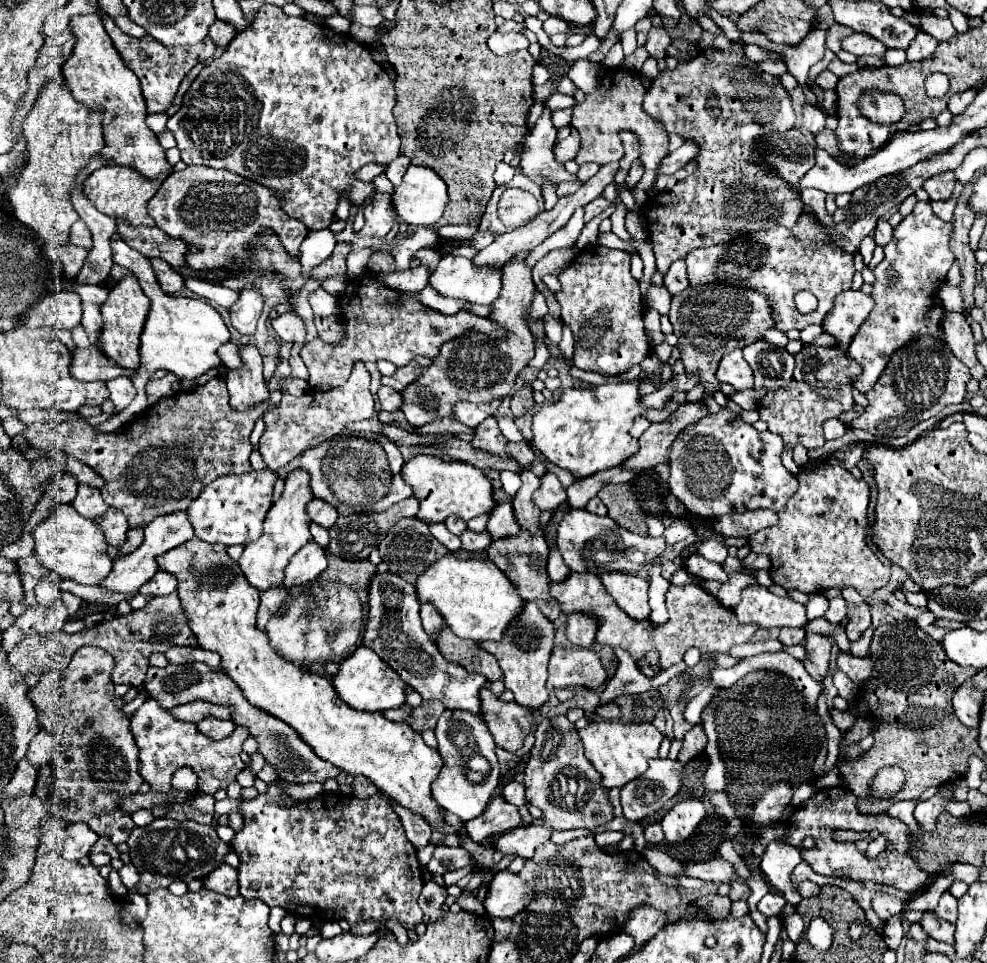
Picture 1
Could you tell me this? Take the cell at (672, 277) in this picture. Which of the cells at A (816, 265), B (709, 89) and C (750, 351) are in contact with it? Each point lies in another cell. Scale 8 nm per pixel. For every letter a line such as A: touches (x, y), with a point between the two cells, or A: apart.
A: touches (686, 272)
B: touches (672, 264)
C: apart

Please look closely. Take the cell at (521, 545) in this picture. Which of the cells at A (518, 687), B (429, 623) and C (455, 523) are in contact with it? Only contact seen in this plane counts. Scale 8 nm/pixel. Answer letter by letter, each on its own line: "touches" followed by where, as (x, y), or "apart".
A: touches (540, 610)
B: apart
C: apart

